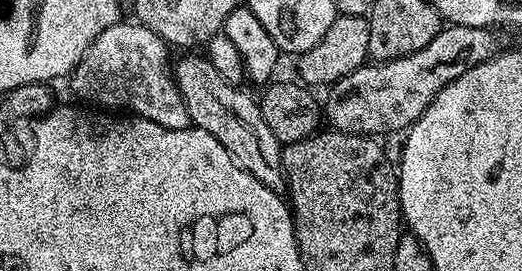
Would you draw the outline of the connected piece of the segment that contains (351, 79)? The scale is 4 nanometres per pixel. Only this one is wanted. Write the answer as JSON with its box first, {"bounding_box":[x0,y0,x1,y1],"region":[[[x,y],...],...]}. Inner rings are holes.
{"bounding_box":[324,24,503,135],"region":[[[447,24],[428,47],[412,51],[412,55],[361,65],[352,75],[344,75],[344,79],[329,86],[326,101],[324,97],[325,120],[330,120],[334,124],[331,126],[340,133],[382,135],[378,133],[401,134],[409,130],[448,83],[503,52],[498,33],[497,28]]]}

